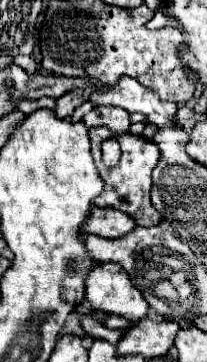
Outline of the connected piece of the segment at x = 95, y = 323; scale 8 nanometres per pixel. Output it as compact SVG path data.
M94 313L82 315L82 317L80 317L80 327L82 327L84 333L90 335L92 339L102 337L102 339L106 339L106 341L112 343L112 345L116 345L116 341L120 339L120 335L124 335L124 331L118 331L118 329L112 331L112 329L108 329L108 327L104 327L104 325L94 317Z

